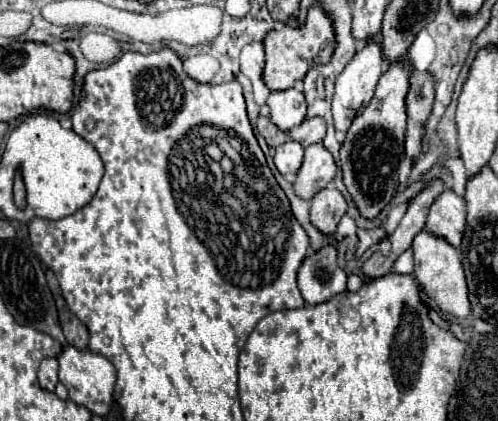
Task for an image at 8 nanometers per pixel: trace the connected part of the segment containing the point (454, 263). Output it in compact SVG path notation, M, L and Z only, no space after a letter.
M425 228L413 238L411 250L415 254L415 272L413 272L413 276L421 282L427 296L431 296L431 300L443 312L449 312L461 326L467 326L467 318L471 316L471 312L469 312L467 282L465 282L463 264L461 264L461 252L455 246L451 246L445 238L435 236L435 234L427 232Z

